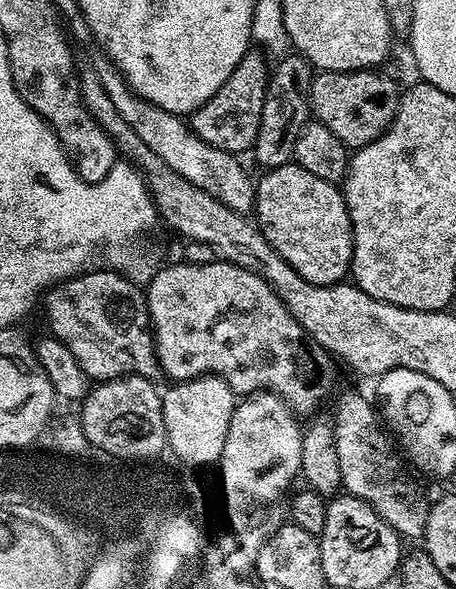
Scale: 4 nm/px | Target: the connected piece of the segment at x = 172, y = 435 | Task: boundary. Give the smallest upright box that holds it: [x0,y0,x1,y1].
[163,375,238,467]

